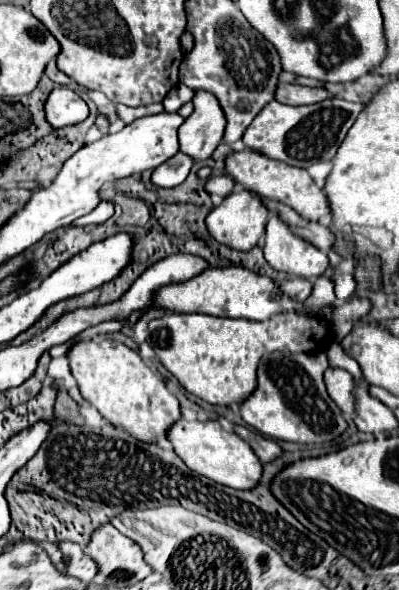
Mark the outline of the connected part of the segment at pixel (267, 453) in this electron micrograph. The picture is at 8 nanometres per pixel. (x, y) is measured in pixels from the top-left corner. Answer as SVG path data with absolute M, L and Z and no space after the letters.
M233 424L233 430L235 430L237 436L241 436L241 438L253 448L253 452L257 454L257 458L259 458L261 462L271 462L273 458L277 458L277 456L281 454L281 448L277 446L275 440L265 438L265 436L261 436L259 432L249 430L249 428L245 428L245 426L239 426L239 424Z

